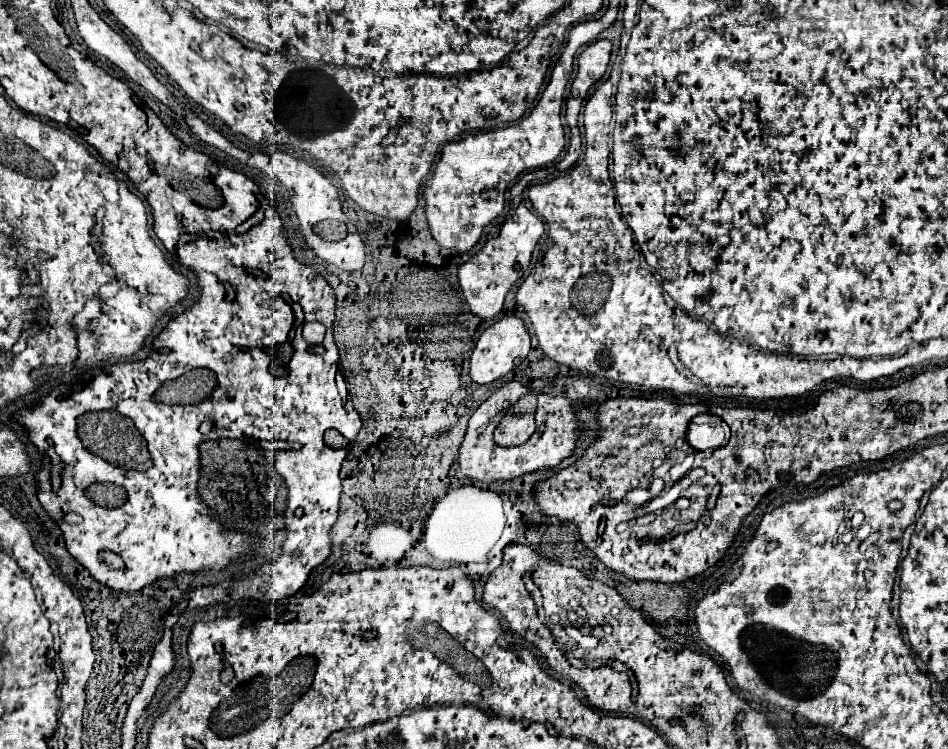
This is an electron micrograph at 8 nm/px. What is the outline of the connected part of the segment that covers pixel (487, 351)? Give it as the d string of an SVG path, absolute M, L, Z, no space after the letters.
M515 314L503 316L493 326L489 326L481 334L481 338L477 340L475 350L471 354L471 370L469 370L469 376L477 384L495 382L501 376L505 376L507 372L511 372L517 364L521 364L527 358L529 350L531 350L531 336L529 336L529 332L525 328L525 322L519 316L515 316Z

